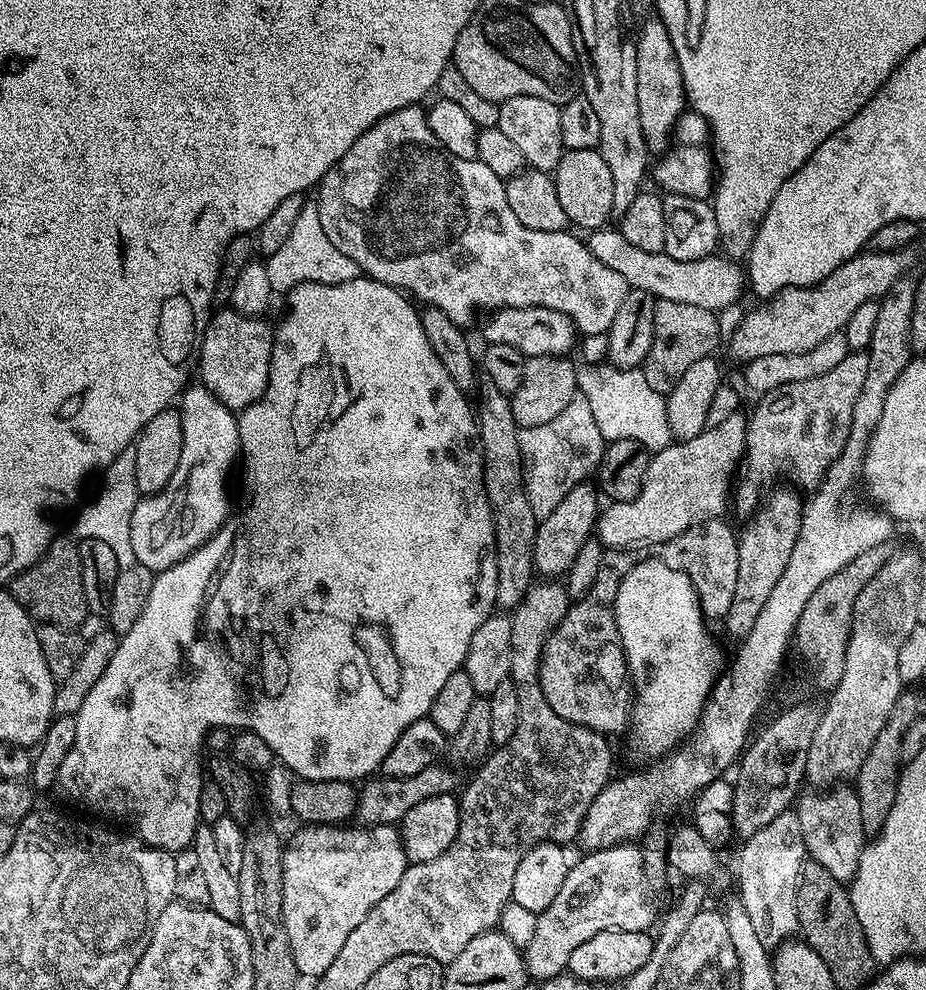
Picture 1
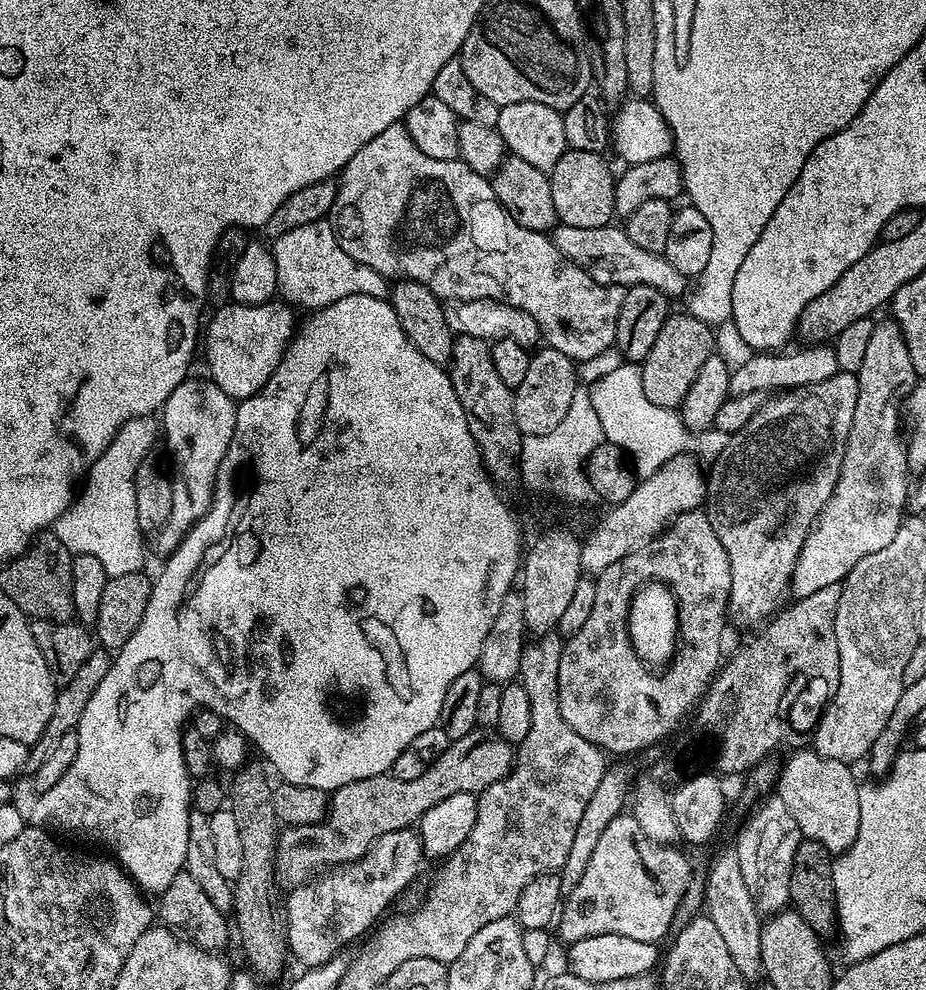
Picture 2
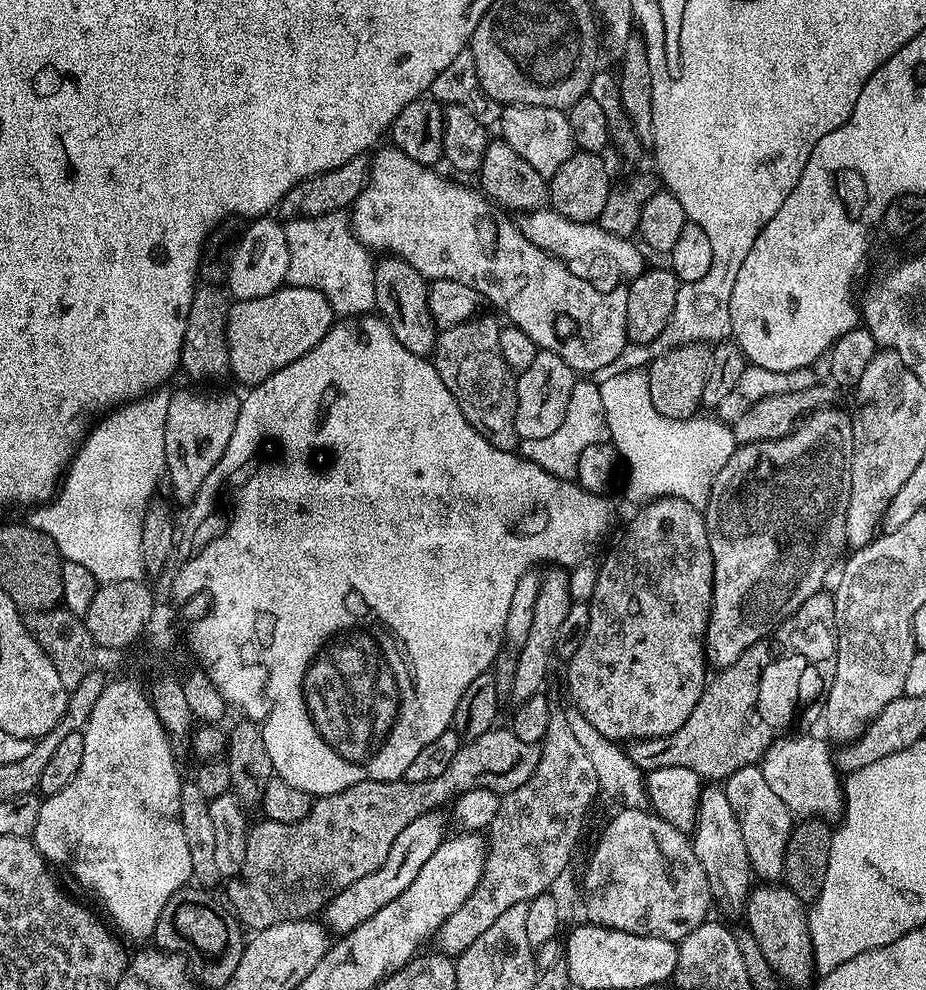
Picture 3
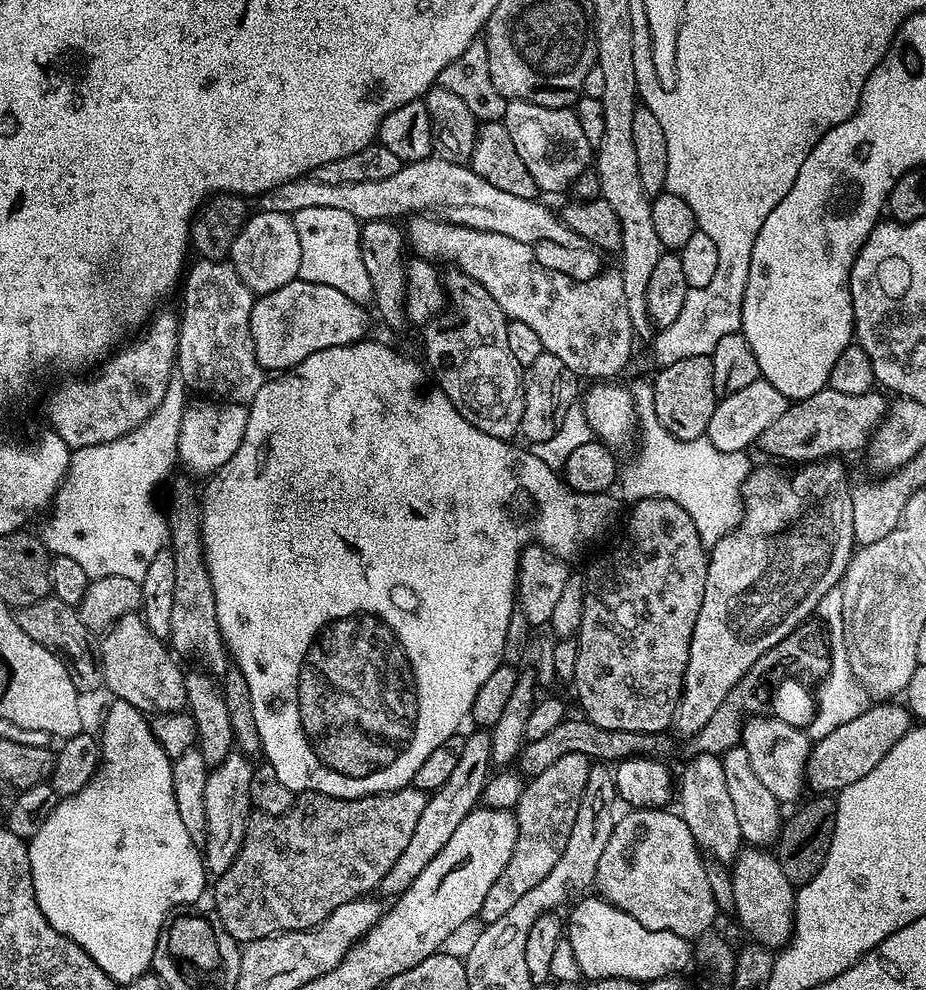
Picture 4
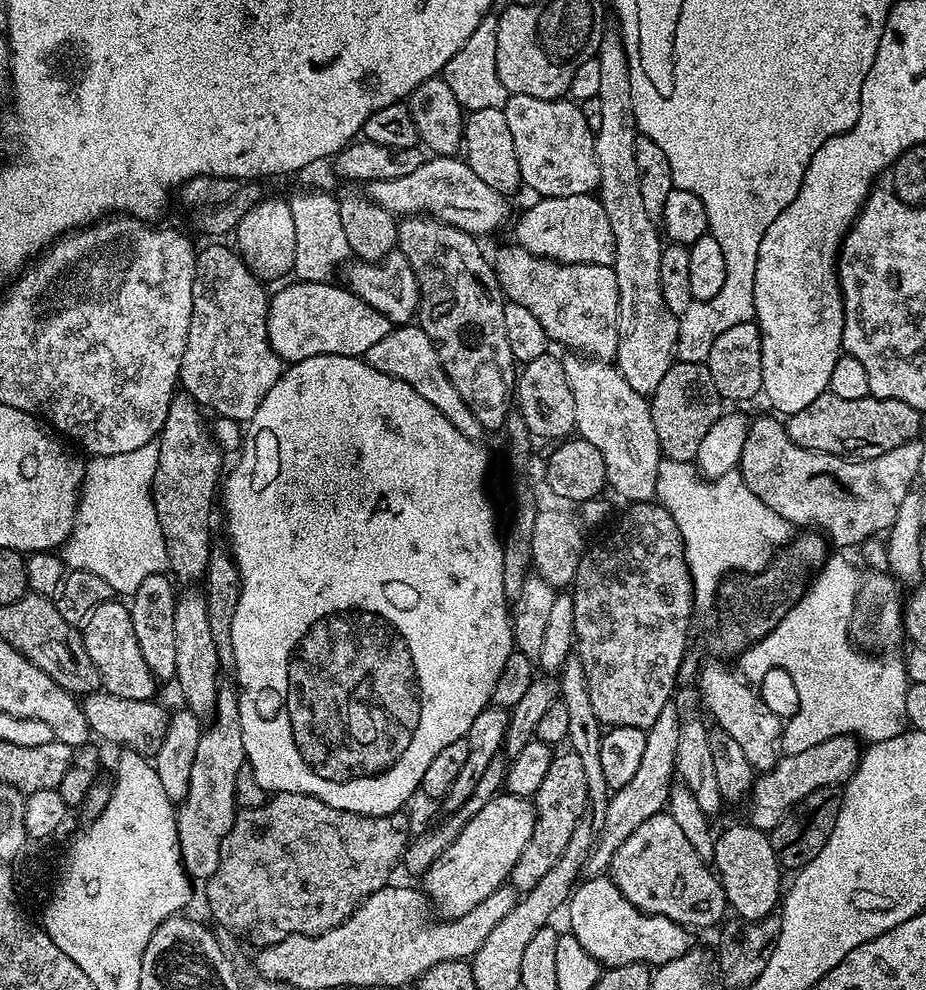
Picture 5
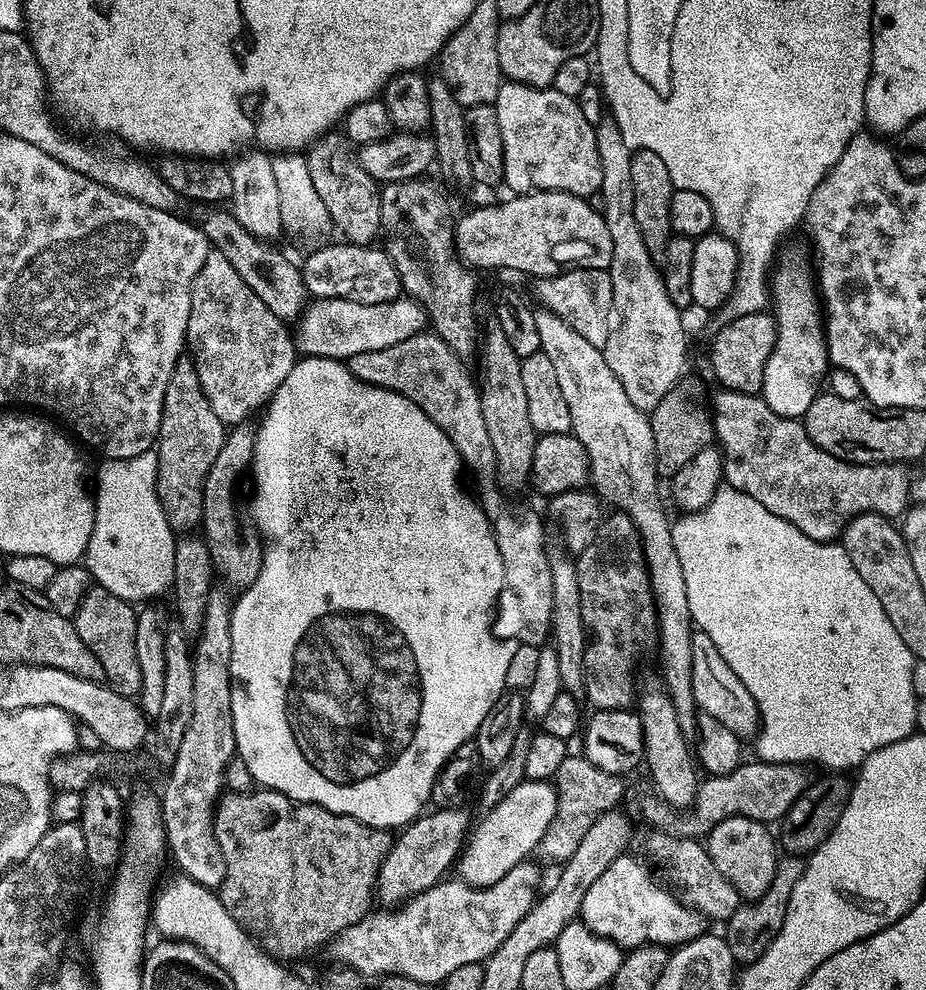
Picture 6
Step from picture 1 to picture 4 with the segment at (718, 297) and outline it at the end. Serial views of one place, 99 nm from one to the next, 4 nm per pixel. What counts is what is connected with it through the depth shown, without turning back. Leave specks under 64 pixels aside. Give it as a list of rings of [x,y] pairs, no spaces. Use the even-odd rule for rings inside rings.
[[[439,158],[414,160],[405,163],[398,174],[390,178],[382,178],[378,182],[318,182],[311,175],[300,176],[296,180],[287,180],[274,190],[264,192],[255,197],[255,207],[262,212],[277,212],[292,216],[300,210],[311,207],[346,210],[359,222],[369,220],[389,220],[396,216],[411,217],[413,214],[431,214],[439,219],[448,220],[452,224],[461,224],[474,230],[486,230],[494,234],[506,234],[506,238],[514,238],[514,242],[528,244],[533,250],[544,247],[556,256],[543,257],[544,265],[550,270],[558,270],[576,280],[591,280],[601,275],[600,249],[586,238],[574,234],[564,225],[563,219],[556,216],[540,204],[539,199],[527,200],[515,194],[506,194],[506,190],[498,190],[498,186],[490,186],[486,178],[482,178],[468,164],[455,165]]]

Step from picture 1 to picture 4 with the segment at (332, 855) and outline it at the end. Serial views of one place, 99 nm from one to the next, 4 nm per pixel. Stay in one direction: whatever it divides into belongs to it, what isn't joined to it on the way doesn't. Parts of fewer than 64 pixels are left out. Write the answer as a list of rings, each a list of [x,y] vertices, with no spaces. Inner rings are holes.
[[[472,730],[472,733],[467,733],[464,736],[462,754],[454,766],[454,774],[450,774],[448,781],[429,795],[426,810],[422,810],[422,818],[418,818],[418,826],[410,838],[410,846],[406,846],[406,850],[402,850],[398,862],[394,862],[394,866],[390,866],[390,874],[386,874],[382,878],[378,887],[380,892],[402,893],[410,886],[410,882],[414,882],[414,878],[418,878],[418,874],[422,874],[422,870],[426,870],[430,858],[434,858],[434,854],[438,854],[438,850],[442,850],[442,846],[446,846],[446,842],[450,842],[450,838],[454,835],[454,830],[458,830],[462,818],[466,818],[466,814],[470,814],[481,803],[491,764],[492,755],[490,754],[488,732]]]

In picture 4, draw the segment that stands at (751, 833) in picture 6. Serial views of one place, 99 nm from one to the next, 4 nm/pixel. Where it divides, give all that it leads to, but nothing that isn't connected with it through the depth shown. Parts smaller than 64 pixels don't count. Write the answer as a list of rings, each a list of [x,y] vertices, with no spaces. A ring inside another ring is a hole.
[[[760,846],[741,847],[740,853],[730,865],[734,890],[735,919],[749,932],[751,939],[764,948],[779,950],[792,938],[792,927],[796,918],[796,888],[782,874],[782,866],[776,861],[771,851]]]

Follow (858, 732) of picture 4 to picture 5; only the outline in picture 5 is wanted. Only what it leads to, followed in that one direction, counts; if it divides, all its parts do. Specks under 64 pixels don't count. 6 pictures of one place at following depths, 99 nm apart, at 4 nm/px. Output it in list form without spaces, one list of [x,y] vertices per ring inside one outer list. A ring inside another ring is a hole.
[[[855,736],[826,738],[826,742],[818,742],[798,754],[781,755],[770,771],[759,773],[753,779],[750,799],[747,801],[747,803],[749,802],[748,816],[746,816],[747,823],[754,828],[762,829],[763,832],[771,833],[772,829],[778,826],[780,819],[787,812],[791,812],[798,802],[802,802],[802,798],[806,798],[806,794],[810,794],[822,786],[843,786],[847,784],[848,779],[855,774],[856,767],[860,764],[861,755],[862,744]]]

